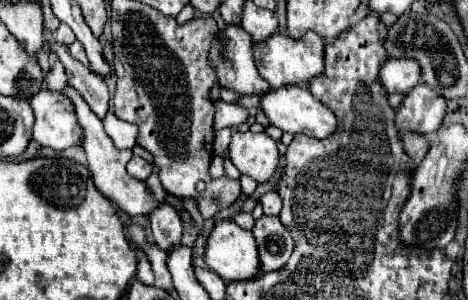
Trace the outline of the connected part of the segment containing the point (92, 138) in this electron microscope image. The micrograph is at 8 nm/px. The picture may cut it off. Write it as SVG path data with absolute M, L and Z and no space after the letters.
M70 87L64 89L64 95L70 97L70 101L74 101L74 107L76 107L76 115L78 115L78 123L82 125L84 129L84 137L82 137L82 147L86 149L86 155L88 155L88 169L92 173L92 179L94 179L94 185L100 189L100 193L104 197L108 197L120 211L124 211L126 215L130 217L148 217L160 203L156 201L154 193L148 189L146 183L142 183L140 179L132 177L128 171L126 171L126 165L128 161L132 159L132 151L120 151L114 147L112 139L106 135L104 127L102 127L102 121L90 111L90 107L86 105L86 101L82 101L82 97L78 97L78 93Z

